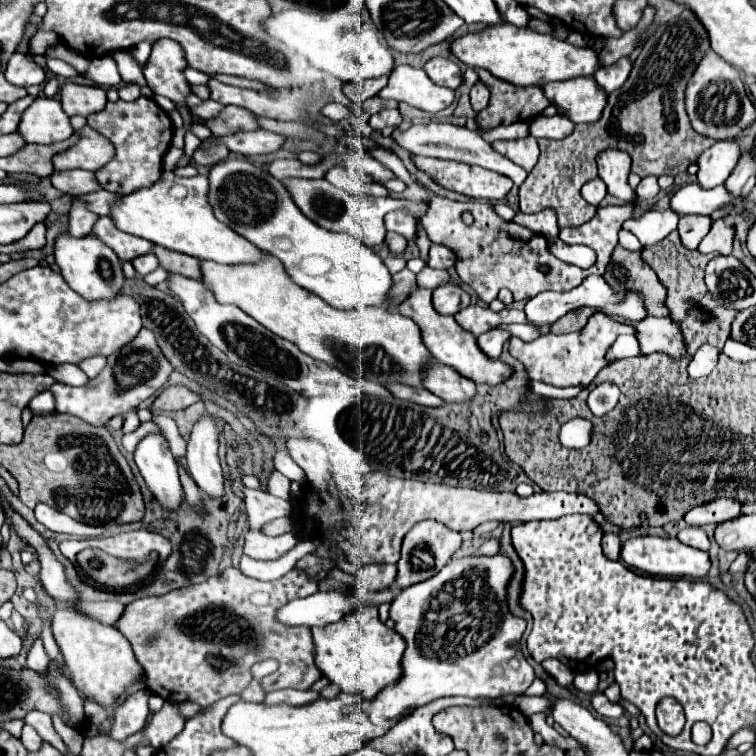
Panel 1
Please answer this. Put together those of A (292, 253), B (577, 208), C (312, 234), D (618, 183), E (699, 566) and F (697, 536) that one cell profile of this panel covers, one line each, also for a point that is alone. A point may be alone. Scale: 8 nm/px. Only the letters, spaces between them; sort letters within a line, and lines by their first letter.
A C
B
D
E
F

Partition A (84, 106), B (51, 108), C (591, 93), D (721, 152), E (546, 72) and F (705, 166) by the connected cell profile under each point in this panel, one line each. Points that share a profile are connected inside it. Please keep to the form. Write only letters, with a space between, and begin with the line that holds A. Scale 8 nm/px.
A
B
C
D F
E

